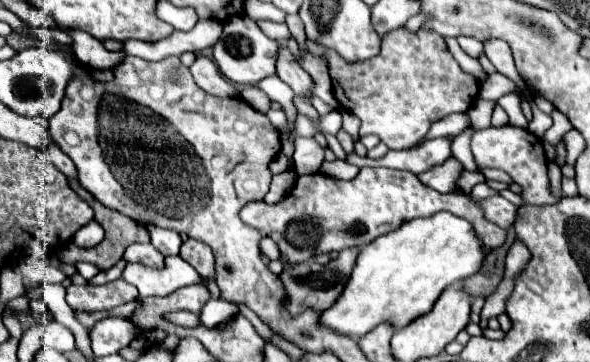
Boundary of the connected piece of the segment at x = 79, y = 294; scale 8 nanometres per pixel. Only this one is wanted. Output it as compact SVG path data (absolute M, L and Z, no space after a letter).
M113 280L103 286L69 286L67 288L67 302L73 310L85 310L85 312L95 312L95 310L111 310L119 304L131 302L137 298L137 288L133 284L127 284L125 280Z

